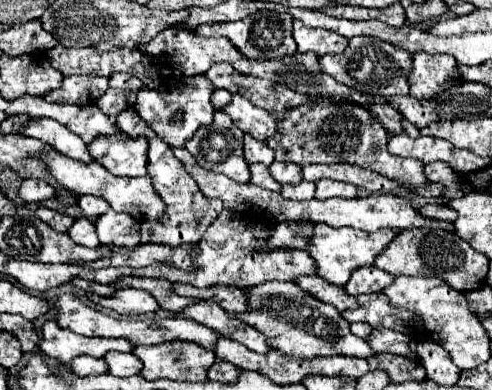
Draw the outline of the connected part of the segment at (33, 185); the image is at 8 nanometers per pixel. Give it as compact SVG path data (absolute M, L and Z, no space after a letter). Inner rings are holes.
M24 179L20 185L20 197L28 203L42 203L44 199L54 197L56 191L54 187L50 189L50 185L46 181L38 181L38 179Z

